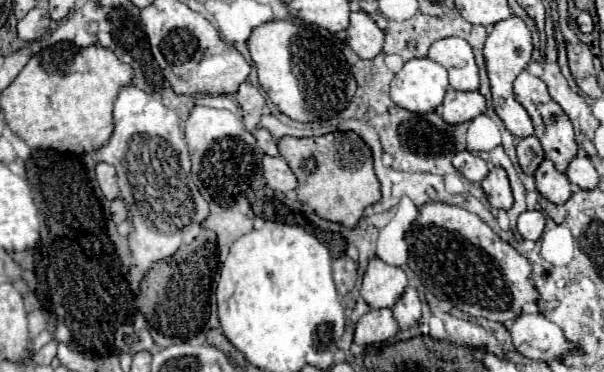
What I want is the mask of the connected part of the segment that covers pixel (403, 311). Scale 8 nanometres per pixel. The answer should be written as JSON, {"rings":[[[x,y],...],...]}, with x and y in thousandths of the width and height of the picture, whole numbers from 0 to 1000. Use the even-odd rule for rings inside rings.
{"rings":[[[675,769],[669,780],[666,801],[652,817],[649,839],[656,844],[662,887],[672,887],[672,882],[685,876],[699,849],[699,806],[692,796],[692,780],[685,769]]]}

